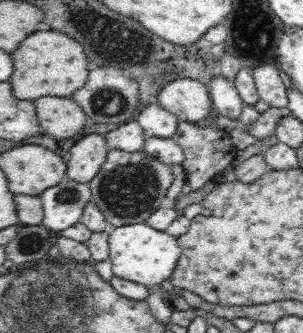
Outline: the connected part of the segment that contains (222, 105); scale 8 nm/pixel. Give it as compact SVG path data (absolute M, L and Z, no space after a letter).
M217 76L208 84L215 110L220 116L228 120L238 121L245 108L243 99L237 92L234 83L230 83L223 76Z

